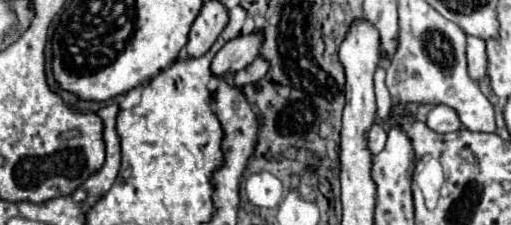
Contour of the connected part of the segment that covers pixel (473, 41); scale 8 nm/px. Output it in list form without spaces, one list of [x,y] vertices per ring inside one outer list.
[[[467,37],[467,61],[469,61],[469,77],[473,81],[481,81],[487,75],[487,53],[483,39]]]

